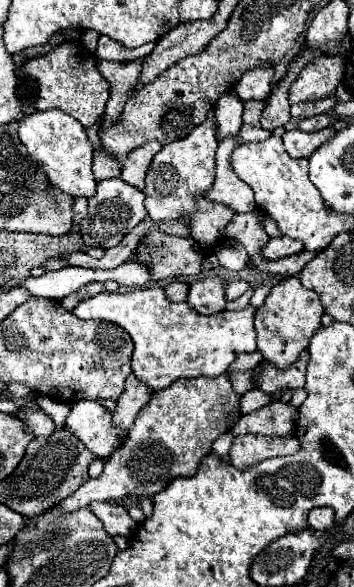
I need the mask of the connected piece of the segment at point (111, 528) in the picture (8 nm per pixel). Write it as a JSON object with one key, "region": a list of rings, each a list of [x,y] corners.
{"region":[[[96,502],[96,504],[90,504],[92,512],[102,520],[104,524],[104,530],[110,534],[110,536],[126,536],[126,538],[132,538],[134,532],[136,532],[136,522],[128,516],[126,508],[120,506],[120,504],[108,504],[108,502]]]}

